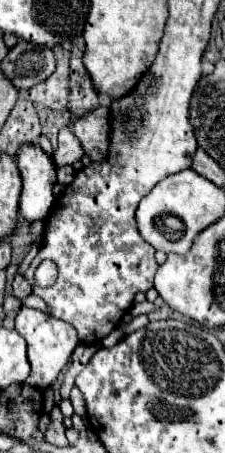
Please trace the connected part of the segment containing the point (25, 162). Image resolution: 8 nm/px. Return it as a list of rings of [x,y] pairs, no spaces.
[[[20,146],[16,162],[22,174],[22,196],[20,196],[20,216],[30,222],[44,220],[54,204],[54,184],[56,168],[52,158],[38,146]]]

